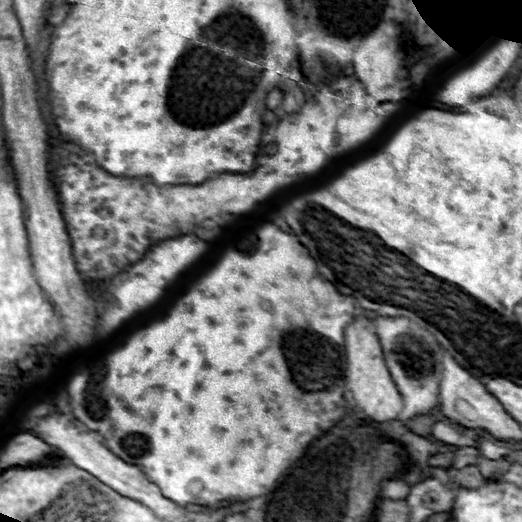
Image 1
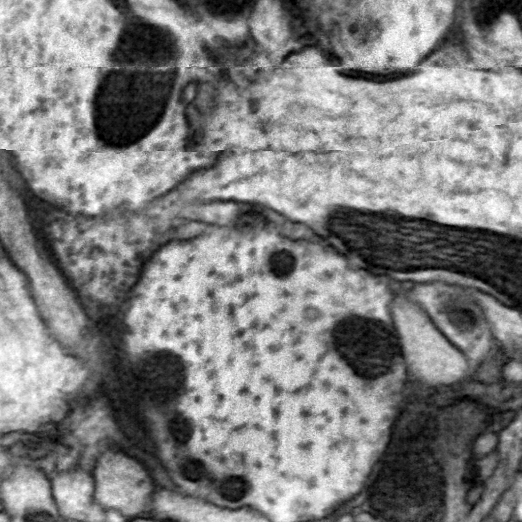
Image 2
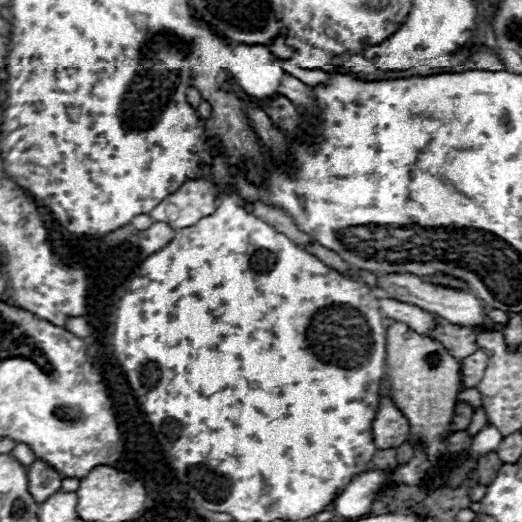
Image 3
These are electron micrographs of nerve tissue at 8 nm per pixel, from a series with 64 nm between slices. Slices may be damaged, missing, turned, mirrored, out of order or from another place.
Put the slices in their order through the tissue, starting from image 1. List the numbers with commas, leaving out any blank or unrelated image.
1, 2, 3

